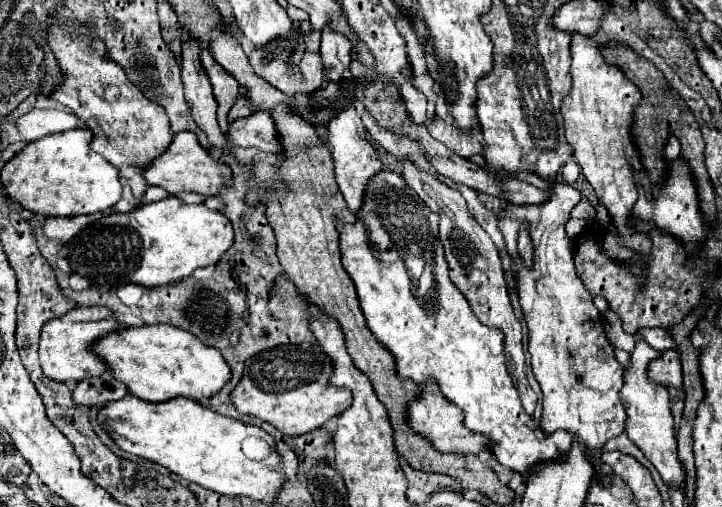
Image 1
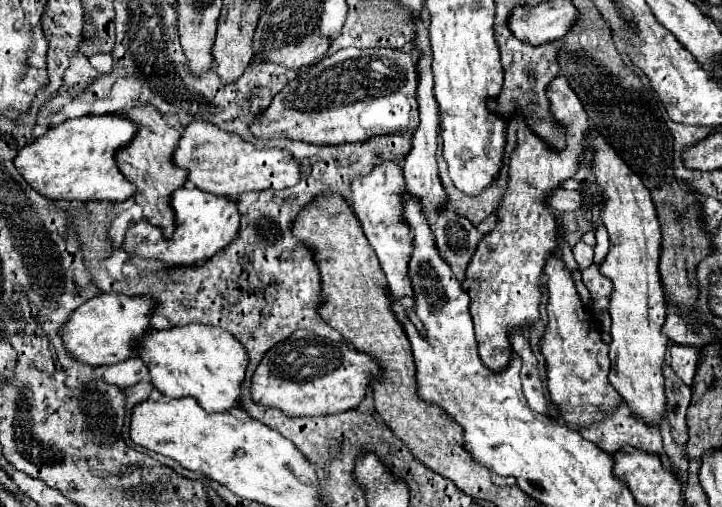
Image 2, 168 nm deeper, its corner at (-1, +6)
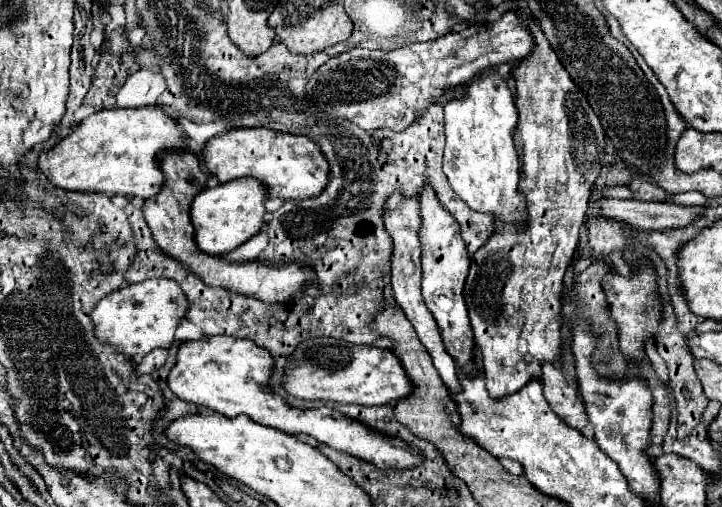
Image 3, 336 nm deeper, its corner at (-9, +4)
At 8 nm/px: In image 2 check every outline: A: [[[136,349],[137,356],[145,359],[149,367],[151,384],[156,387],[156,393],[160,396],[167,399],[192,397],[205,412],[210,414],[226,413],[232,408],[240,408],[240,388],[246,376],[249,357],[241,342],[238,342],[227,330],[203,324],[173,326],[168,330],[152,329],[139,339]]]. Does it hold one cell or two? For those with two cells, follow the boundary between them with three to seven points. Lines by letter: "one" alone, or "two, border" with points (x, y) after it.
A: one

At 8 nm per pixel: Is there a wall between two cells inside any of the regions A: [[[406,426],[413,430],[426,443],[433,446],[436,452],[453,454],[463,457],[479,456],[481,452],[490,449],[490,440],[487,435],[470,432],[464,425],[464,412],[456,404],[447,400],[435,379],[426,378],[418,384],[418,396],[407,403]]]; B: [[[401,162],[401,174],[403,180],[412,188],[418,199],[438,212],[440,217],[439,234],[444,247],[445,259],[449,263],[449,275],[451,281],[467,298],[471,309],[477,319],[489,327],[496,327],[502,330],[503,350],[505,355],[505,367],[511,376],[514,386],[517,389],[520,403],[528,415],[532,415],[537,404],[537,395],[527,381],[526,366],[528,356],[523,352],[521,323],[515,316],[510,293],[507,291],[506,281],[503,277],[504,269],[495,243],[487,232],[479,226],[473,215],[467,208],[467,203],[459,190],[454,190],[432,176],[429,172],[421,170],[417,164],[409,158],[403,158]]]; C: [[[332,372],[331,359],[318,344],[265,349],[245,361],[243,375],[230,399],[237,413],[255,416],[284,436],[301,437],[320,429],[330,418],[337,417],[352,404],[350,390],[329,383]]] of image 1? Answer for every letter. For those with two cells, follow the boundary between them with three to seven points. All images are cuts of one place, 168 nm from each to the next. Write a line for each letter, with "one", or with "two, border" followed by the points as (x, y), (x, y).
A: one
B: one
C: one

